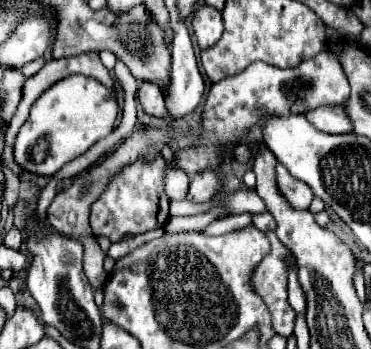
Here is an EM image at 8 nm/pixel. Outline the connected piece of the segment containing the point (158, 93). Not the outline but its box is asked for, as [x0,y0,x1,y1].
[138,82,166,118]

